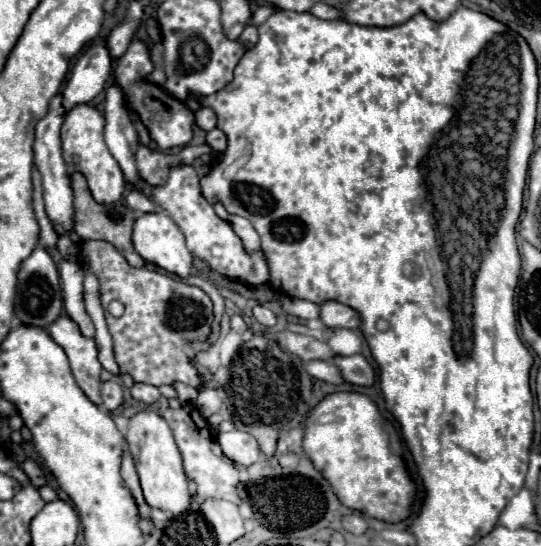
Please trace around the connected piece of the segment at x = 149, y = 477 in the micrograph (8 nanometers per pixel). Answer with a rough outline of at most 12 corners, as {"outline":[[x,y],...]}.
{"outline":[[130,418],[126,442],[148,506],[184,514],[188,476],[168,422]]}

